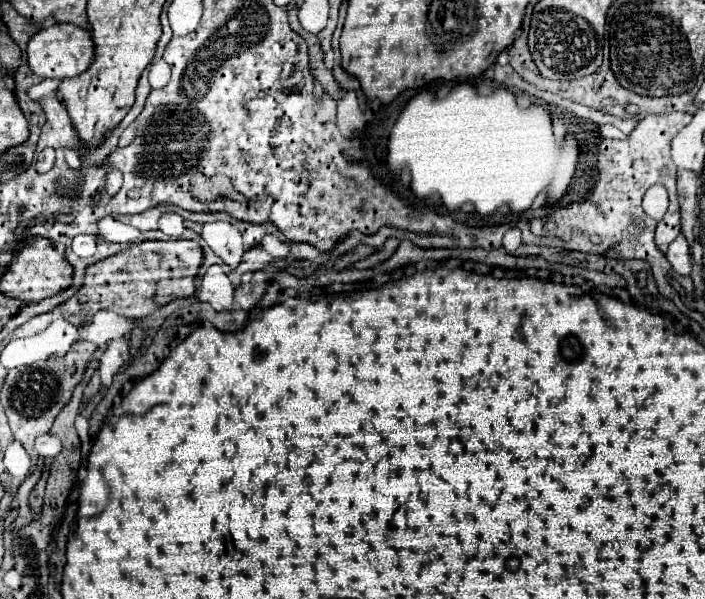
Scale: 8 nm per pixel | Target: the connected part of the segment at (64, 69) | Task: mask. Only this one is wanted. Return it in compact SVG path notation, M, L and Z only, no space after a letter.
M55 23L47 29L39 29L27 43L27 63L31 71L39 77L67 79L83 73L93 59L93 41L87 29L69 23Z

